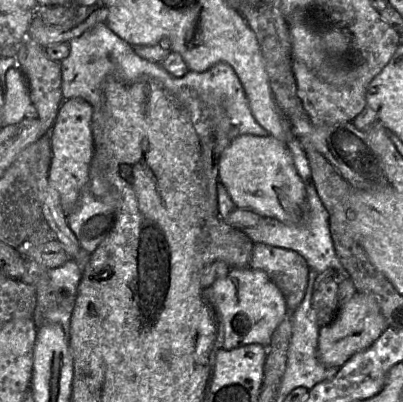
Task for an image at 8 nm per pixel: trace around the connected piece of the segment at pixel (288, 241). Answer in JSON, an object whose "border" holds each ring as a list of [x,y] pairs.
{"border":[[[296,137],[296,139],[293,138],[287,146],[292,153],[294,165],[306,189],[307,201],[310,208],[308,222],[304,225],[287,225],[276,219],[261,218],[256,226],[245,228],[242,231],[253,243],[263,243],[297,252],[306,260],[309,268],[317,271],[319,274],[325,272],[329,268],[335,269],[338,272],[336,281],[339,284],[347,277],[347,273],[343,269],[336,254],[330,231],[328,213],[313,181],[311,169],[309,167],[309,158],[302,144],[300,144],[300,140]]]}

